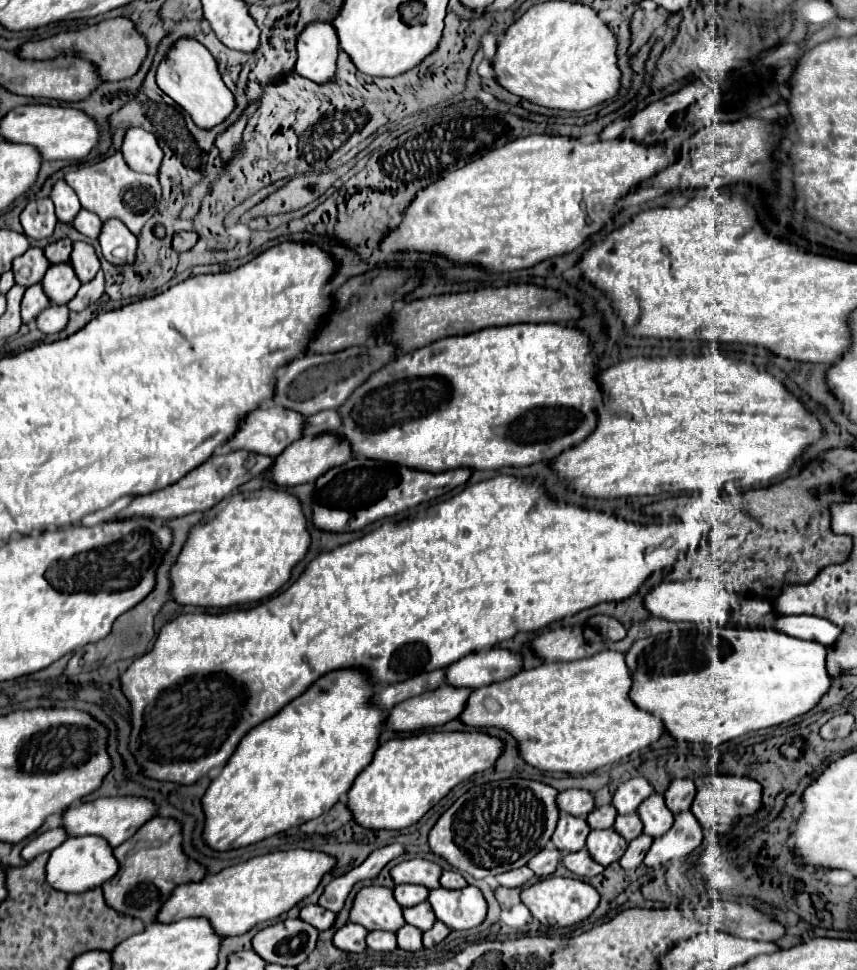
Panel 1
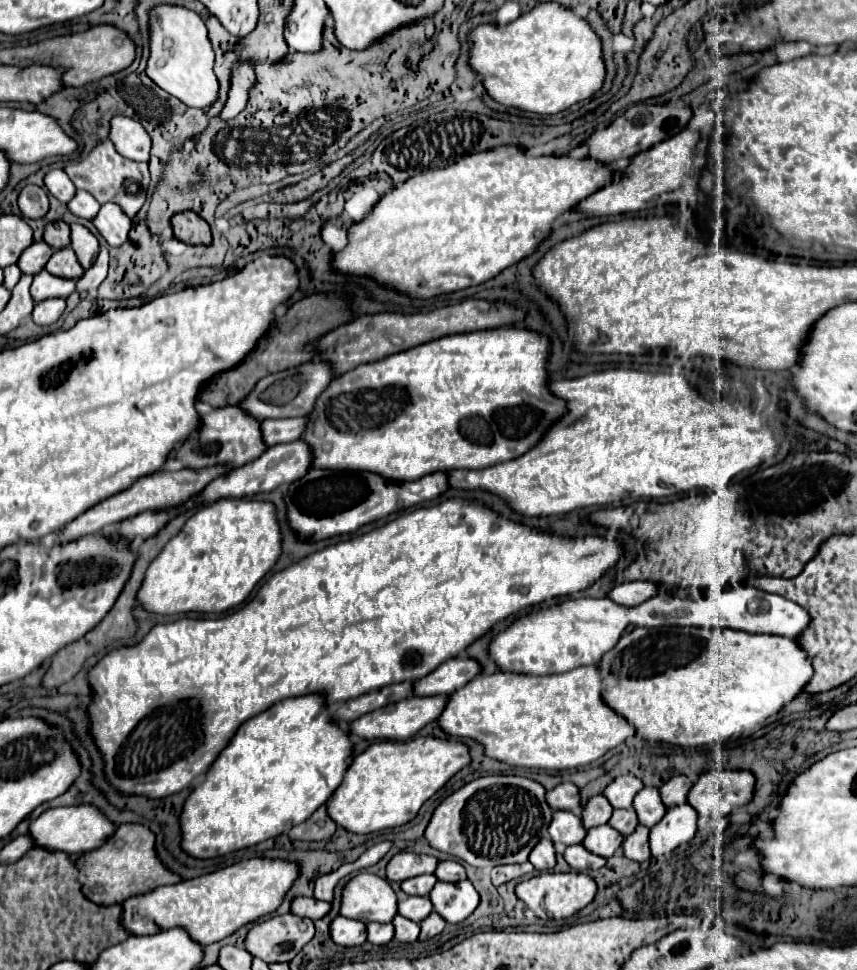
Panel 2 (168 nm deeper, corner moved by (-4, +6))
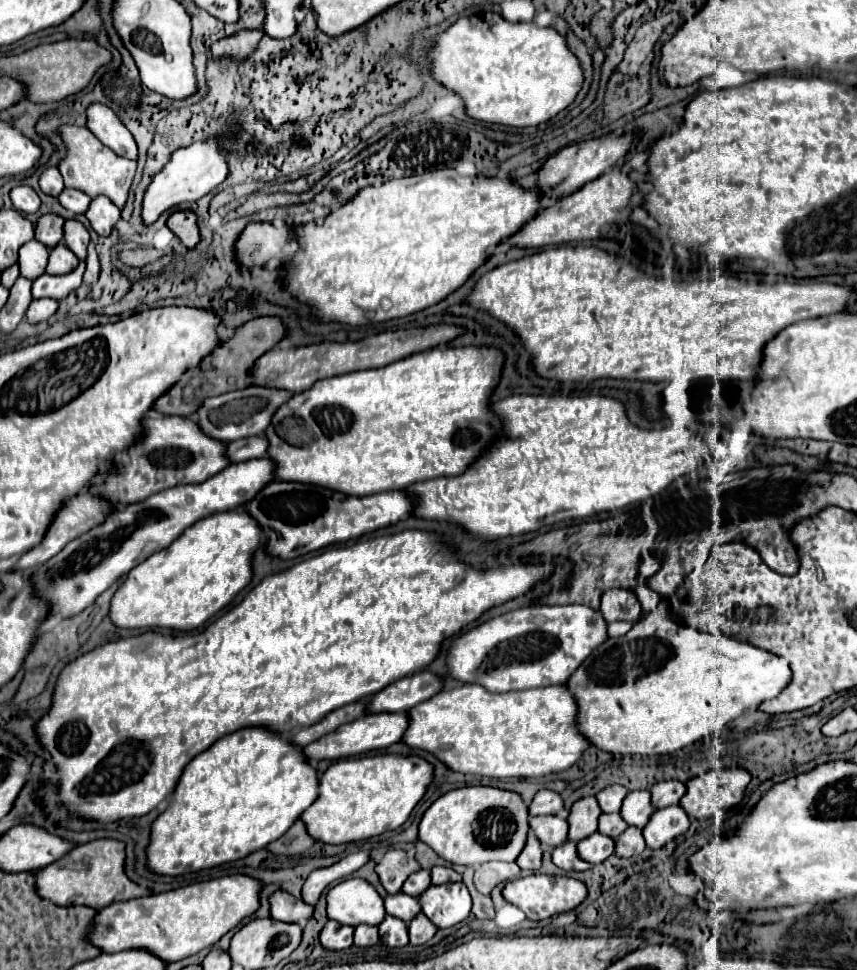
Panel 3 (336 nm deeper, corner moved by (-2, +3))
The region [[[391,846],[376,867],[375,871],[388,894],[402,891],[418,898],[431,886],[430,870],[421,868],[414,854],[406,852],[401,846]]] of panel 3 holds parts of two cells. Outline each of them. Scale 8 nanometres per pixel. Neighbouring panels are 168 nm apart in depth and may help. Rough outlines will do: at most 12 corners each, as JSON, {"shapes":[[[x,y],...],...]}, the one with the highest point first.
{"shapes":[[[391,846],[375,867],[388,894],[421,869],[413,853]],[[430,870],[412,873],[401,891],[418,898],[431,884]]]}

